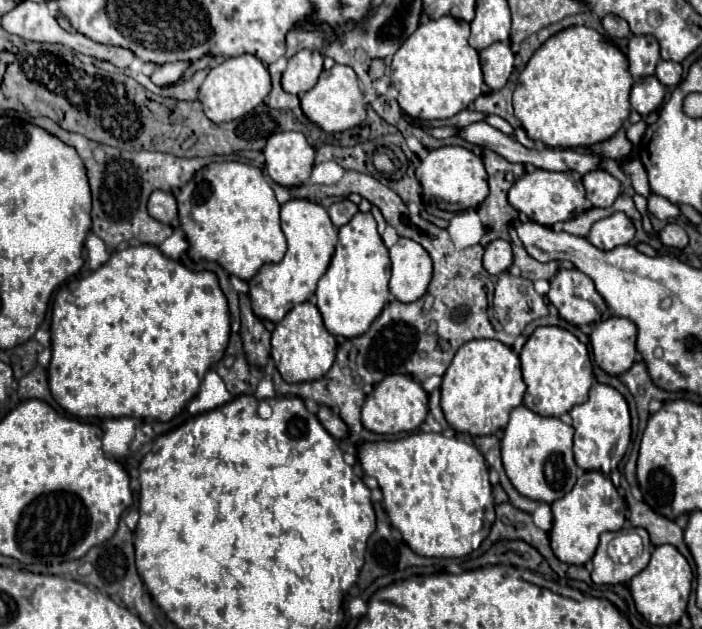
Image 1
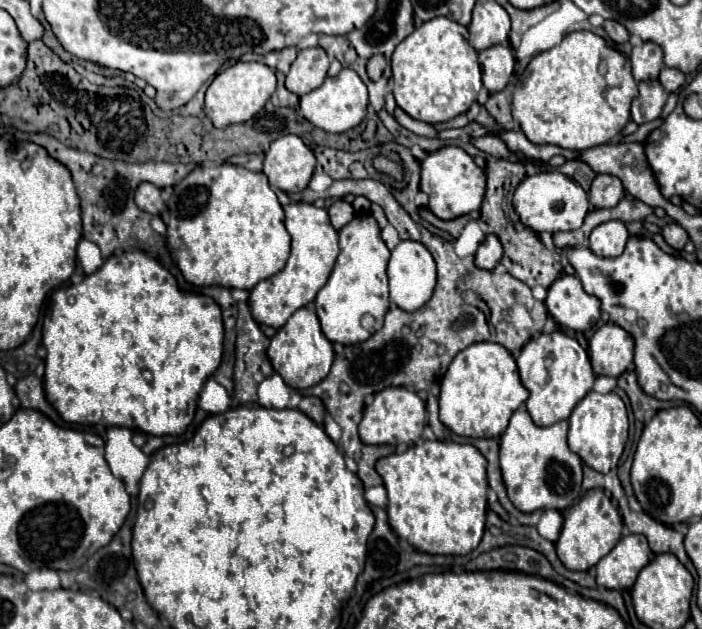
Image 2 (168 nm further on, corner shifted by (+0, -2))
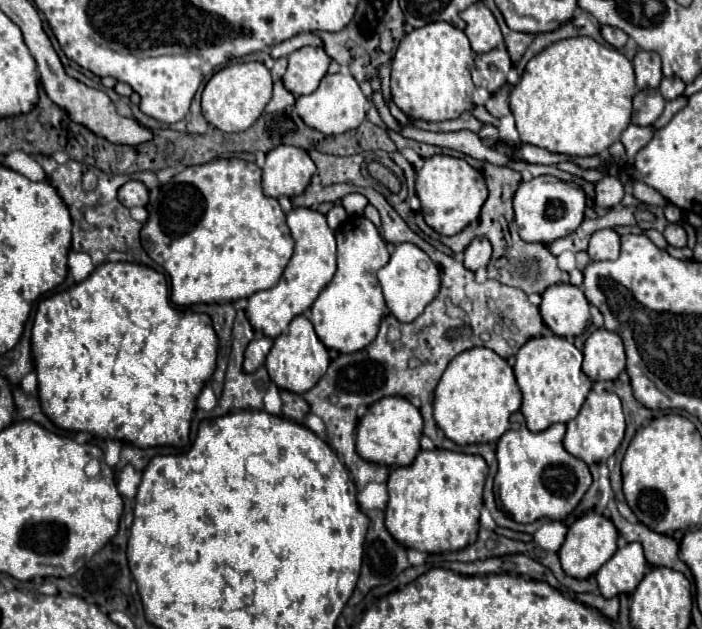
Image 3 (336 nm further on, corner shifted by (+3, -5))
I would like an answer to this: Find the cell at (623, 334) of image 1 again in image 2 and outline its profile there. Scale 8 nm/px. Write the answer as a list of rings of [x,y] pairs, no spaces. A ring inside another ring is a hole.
[[[604,324],[590,338],[588,350],[596,374],[618,378],[632,364],[634,338],[616,324]]]

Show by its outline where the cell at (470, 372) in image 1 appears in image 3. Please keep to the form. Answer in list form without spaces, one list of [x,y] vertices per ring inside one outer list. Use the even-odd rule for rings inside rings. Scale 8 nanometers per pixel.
[[[487,347],[457,355],[435,387],[435,421],[447,439],[457,445],[491,443],[509,429],[509,417],[521,407],[521,391],[509,363]]]

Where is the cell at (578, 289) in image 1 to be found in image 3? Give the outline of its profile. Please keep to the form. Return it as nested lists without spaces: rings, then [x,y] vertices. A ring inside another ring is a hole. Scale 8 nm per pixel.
[[[565,283],[545,289],[539,311],[545,325],[559,337],[577,337],[591,321],[589,303],[583,291]]]

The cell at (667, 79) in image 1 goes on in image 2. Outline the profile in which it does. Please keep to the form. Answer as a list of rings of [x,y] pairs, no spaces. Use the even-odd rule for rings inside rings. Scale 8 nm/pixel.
[[[662,68],[658,80],[666,92],[676,92],[684,84],[684,74],[676,68]]]

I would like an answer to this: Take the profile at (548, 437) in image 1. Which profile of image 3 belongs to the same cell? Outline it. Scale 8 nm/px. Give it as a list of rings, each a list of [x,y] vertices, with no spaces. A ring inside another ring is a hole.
[[[521,411],[513,413],[509,421],[511,429],[497,441],[499,471],[495,475],[495,483],[499,483],[499,499],[503,509],[517,523],[533,523],[537,519],[563,521],[575,511],[591,487],[593,479],[587,463],[565,451],[563,423],[555,423],[545,431],[533,433],[525,427],[525,417]]]

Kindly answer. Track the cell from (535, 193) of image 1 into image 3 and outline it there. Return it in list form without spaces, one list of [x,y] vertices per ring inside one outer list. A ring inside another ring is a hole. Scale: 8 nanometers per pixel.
[[[541,175],[531,179],[529,183],[519,185],[513,197],[513,209],[515,223],[519,227],[519,237],[523,241],[551,245],[555,239],[573,233],[581,225],[585,211],[585,191],[553,175]]]

